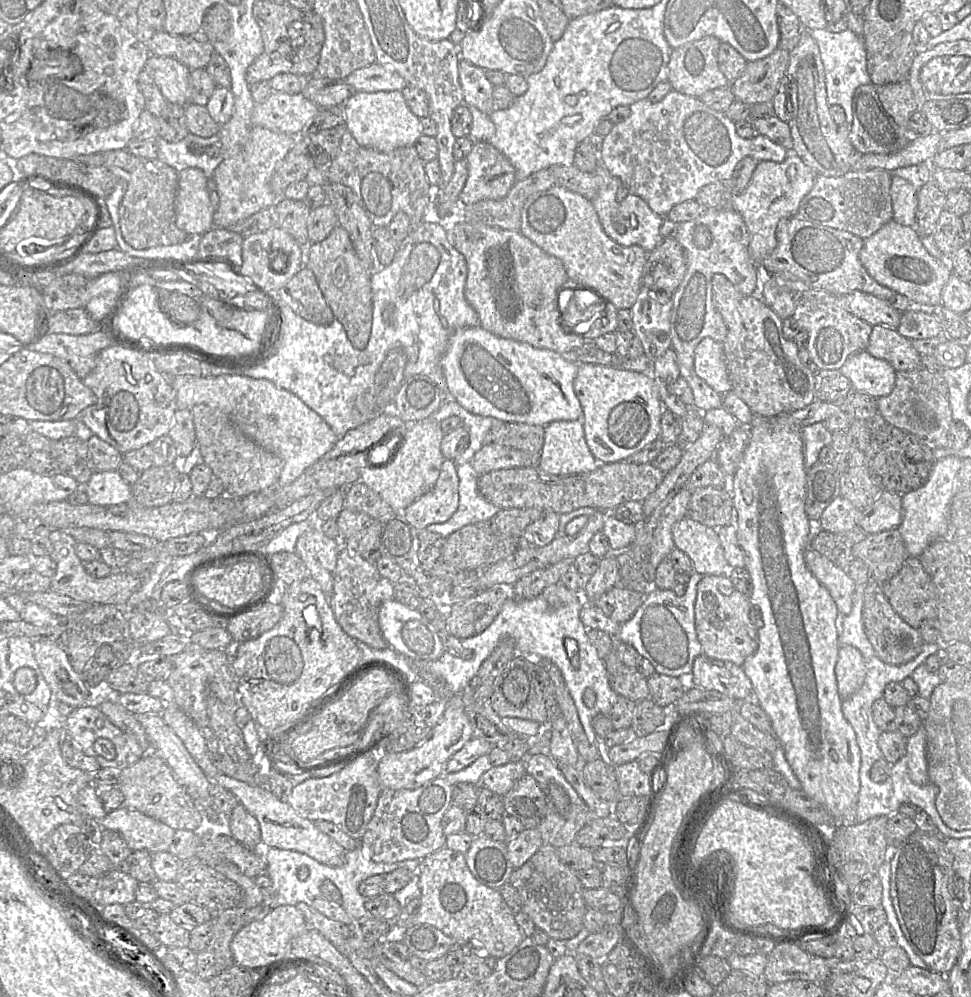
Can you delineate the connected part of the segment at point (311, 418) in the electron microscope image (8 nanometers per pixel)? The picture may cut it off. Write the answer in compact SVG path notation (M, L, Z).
M230 374L208 377L180 375L172 378L172 387L177 409L191 410L197 404L217 407L246 437L279 456L283 461L283 469L277 481L279 485L293 482L327 453L338 439L324 419L300 398L266 379Z

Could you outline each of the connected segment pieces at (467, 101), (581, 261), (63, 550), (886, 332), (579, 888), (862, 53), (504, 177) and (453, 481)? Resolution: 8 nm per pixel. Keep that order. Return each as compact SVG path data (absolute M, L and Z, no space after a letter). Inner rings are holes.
M460 58L459 81L463 91L464 104L491 115L494 111L492 95L494 86L487 79L485 70Z
M559 185L531 195L523 206L520 232L543 251L562 261L567 272L564 289L592 286L606 302L611 302L617 309L631 309L636 302L648 252L638 245L622 246L612 240L604 231L592 201L584 196Z
M51 530L48 536L53 546L53 559L57 564L55 575L50 581L50 590L58 594L69 596L75 600L89 604L106 604L124 606L129 598L140 588L142 580L123 570L113 571L104 578L95 578L89 575L85 564L75 552L77 541L62 530Z
M873 326L866 350L875 358L887 361L896 372L921 368L921 355L913 347L912 341L894 328Z
M544 844L521 867L514 869L509 881L519 893L522 902L522 912L527 914L535 926L543 930L551 939L566 941L576 936L584 927L583 919L587 906L583 898L583 886L578 873L571 870L558 857L556 848Z
M826 29L810 31L819 48L820 57L824 67L827 102L829 106L839 105L846 116L846 125L850 131L853 123L852 98L855 90L861 85L871 84L867 70L867 53L864 34L858 36L850 29L833 33Z
M475 141L466 161L468 178L460 194L462 206L503 199L517 181L512 163L489 142Z
M445 459L435 485L402 513L418 530L444 523L456 512L459 504L459 478L455 462Z

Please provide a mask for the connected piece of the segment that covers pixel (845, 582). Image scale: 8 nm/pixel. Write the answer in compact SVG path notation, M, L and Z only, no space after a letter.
M810 547L806 549L804 559L807 568L830 593L840 616L850 614L853 608L856 584L846 569L840 568Z

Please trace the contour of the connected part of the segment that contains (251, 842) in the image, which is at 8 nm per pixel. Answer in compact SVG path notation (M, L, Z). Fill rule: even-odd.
M238 804L229 816L230 835L250 849L262 848L259 822L242 804Z

